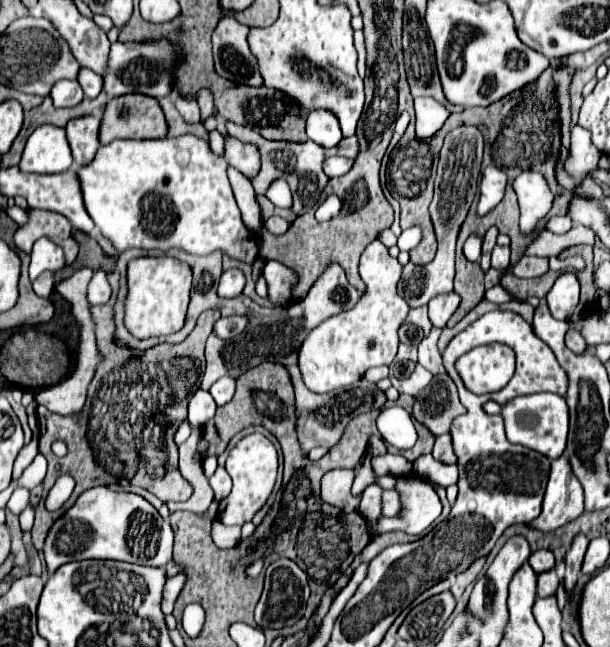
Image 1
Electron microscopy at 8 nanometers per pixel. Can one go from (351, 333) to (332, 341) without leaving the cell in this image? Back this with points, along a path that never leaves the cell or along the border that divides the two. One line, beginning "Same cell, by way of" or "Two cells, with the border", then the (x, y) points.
Same cell, by way of (344, 345)

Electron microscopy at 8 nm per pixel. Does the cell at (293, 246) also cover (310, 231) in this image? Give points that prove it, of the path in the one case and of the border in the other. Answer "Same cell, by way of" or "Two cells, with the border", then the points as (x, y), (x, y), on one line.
Same cell, by way of (300, 237)

